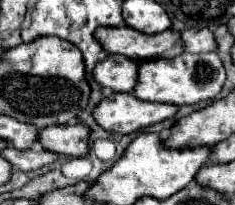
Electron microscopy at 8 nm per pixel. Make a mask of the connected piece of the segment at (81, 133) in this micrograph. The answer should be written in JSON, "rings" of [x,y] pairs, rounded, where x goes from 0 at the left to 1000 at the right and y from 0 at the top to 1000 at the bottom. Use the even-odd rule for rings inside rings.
{"rings":[[[345,600],[328,610],[234,610],[166,639],[166,698],[183,727],[251,756],[353,766],[379,727],[379,629]]]}

